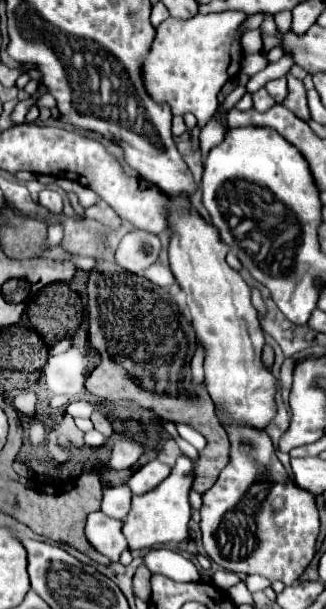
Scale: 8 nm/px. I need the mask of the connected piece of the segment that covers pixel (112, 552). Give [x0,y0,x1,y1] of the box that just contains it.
[85,512,127,562]

